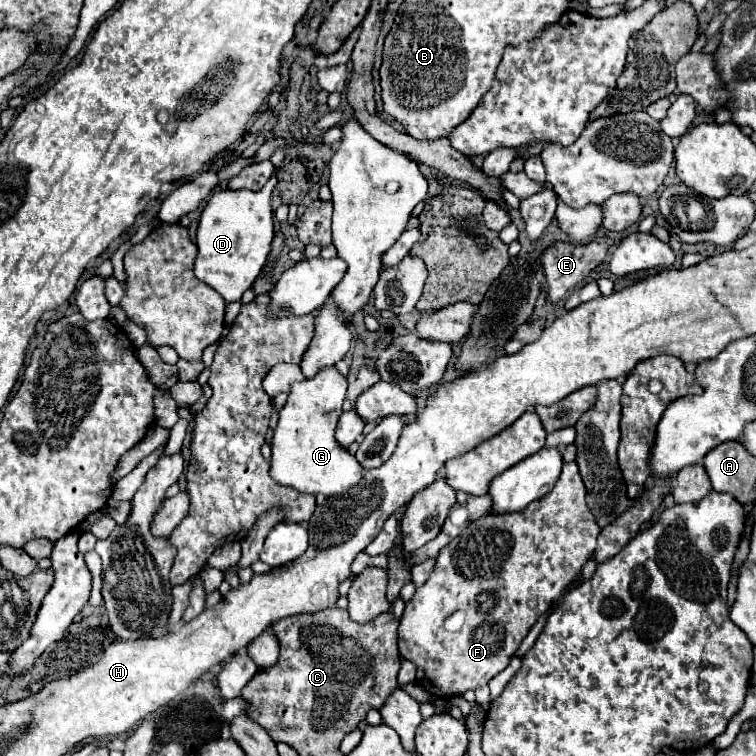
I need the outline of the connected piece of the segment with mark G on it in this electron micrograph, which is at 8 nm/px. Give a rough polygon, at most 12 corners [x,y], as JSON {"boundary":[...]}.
{"boundary":[[347,380],[291,386],[271,440],[271,478],[337,496],[365,468],[335,438]]}

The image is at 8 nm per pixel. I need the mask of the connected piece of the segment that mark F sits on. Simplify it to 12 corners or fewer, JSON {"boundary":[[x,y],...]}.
{"boundary":[[577,464],[479,518],[405,604],[429,694],[485,686],[601,532]]}

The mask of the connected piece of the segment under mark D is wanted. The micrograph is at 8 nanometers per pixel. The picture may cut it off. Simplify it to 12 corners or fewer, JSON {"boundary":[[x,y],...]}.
{"boundary":[[275,171],[215,192],[199,218],[195,276],[237,302],[273,240]]}

